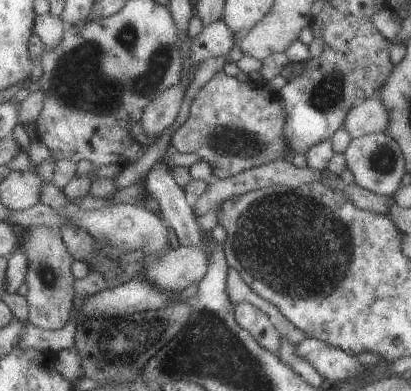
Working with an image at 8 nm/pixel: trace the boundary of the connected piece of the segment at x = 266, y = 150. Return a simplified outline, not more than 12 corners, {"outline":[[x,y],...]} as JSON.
{"outline":[[219,71],[172,135],[214,179],[284,159],[266,81]]}

